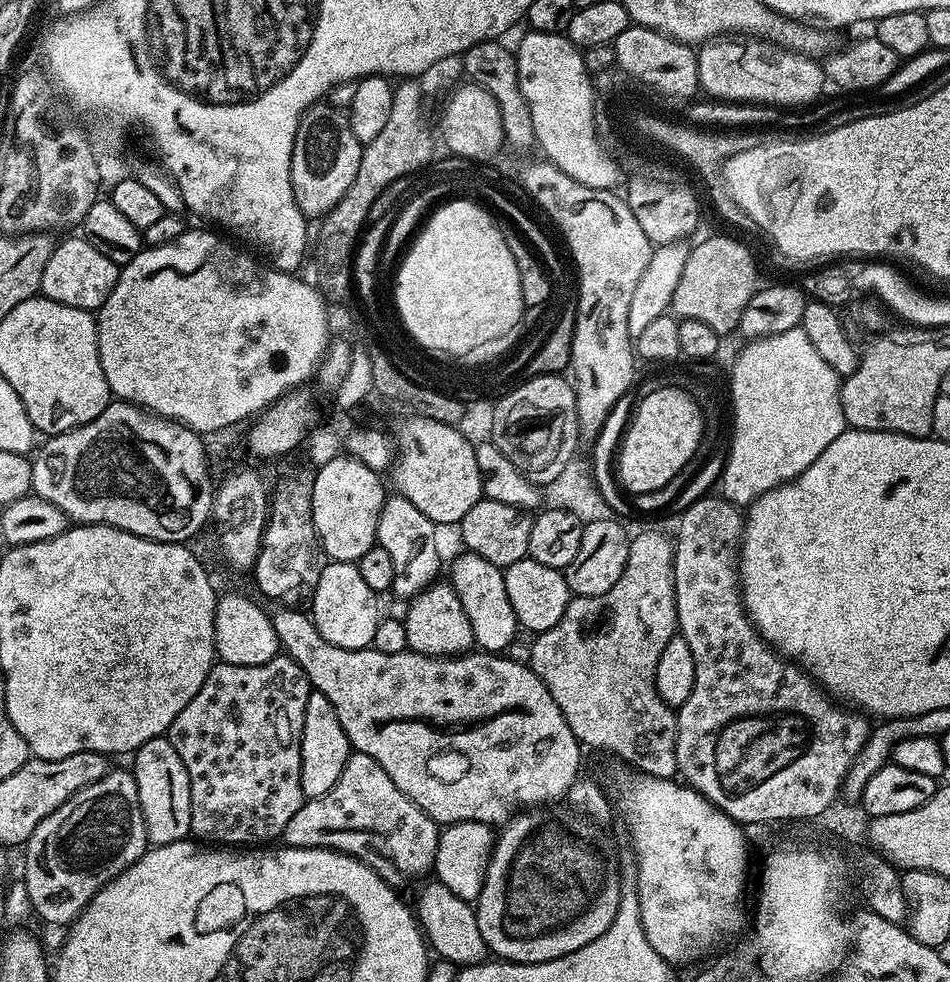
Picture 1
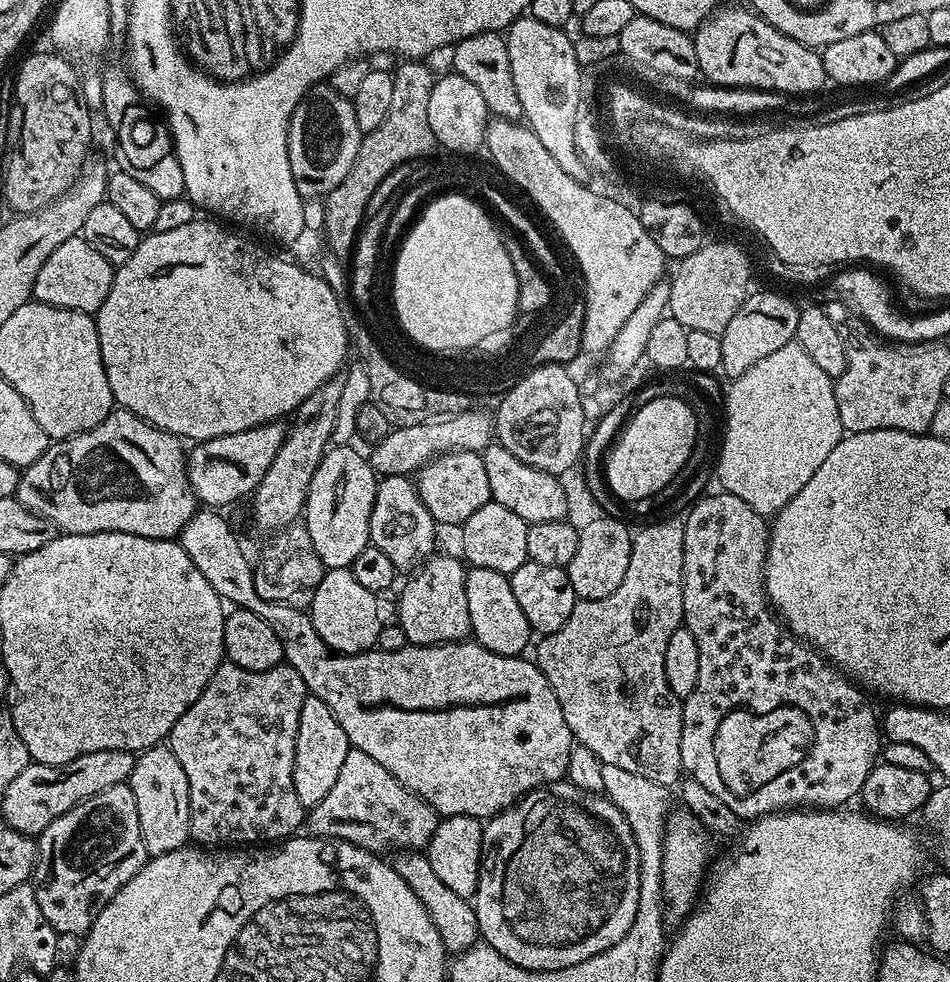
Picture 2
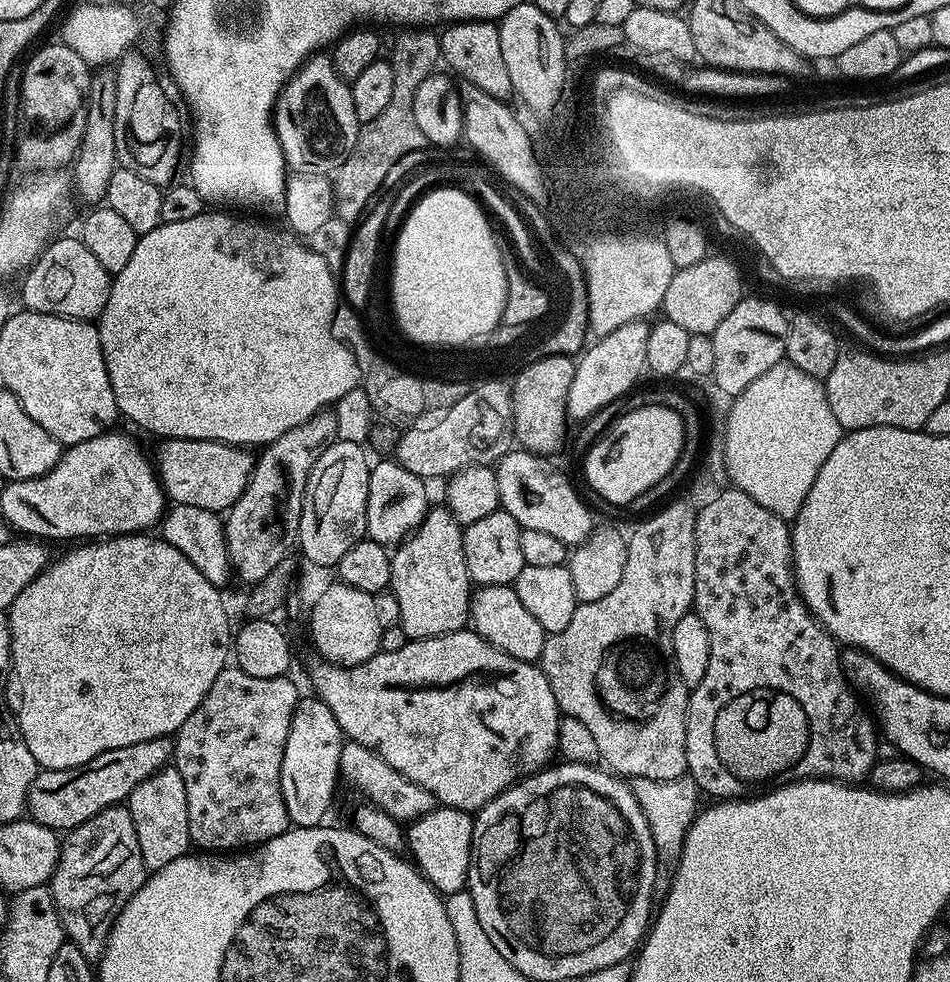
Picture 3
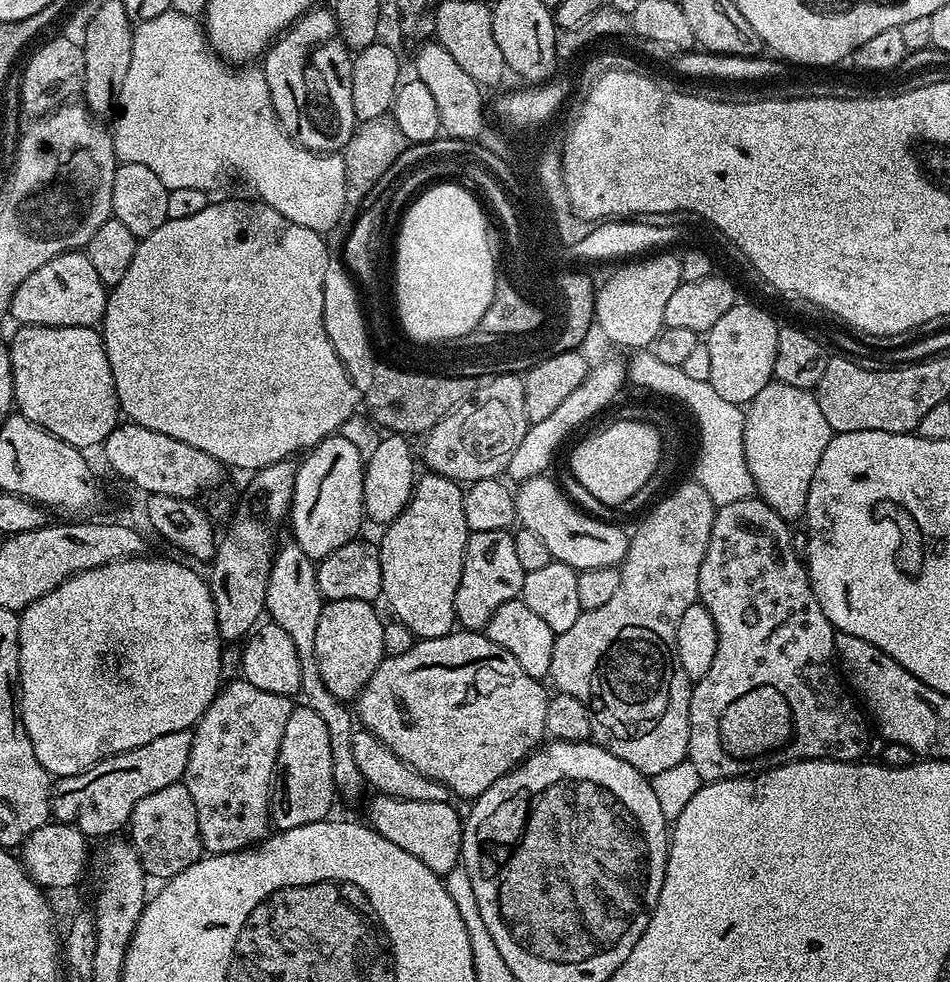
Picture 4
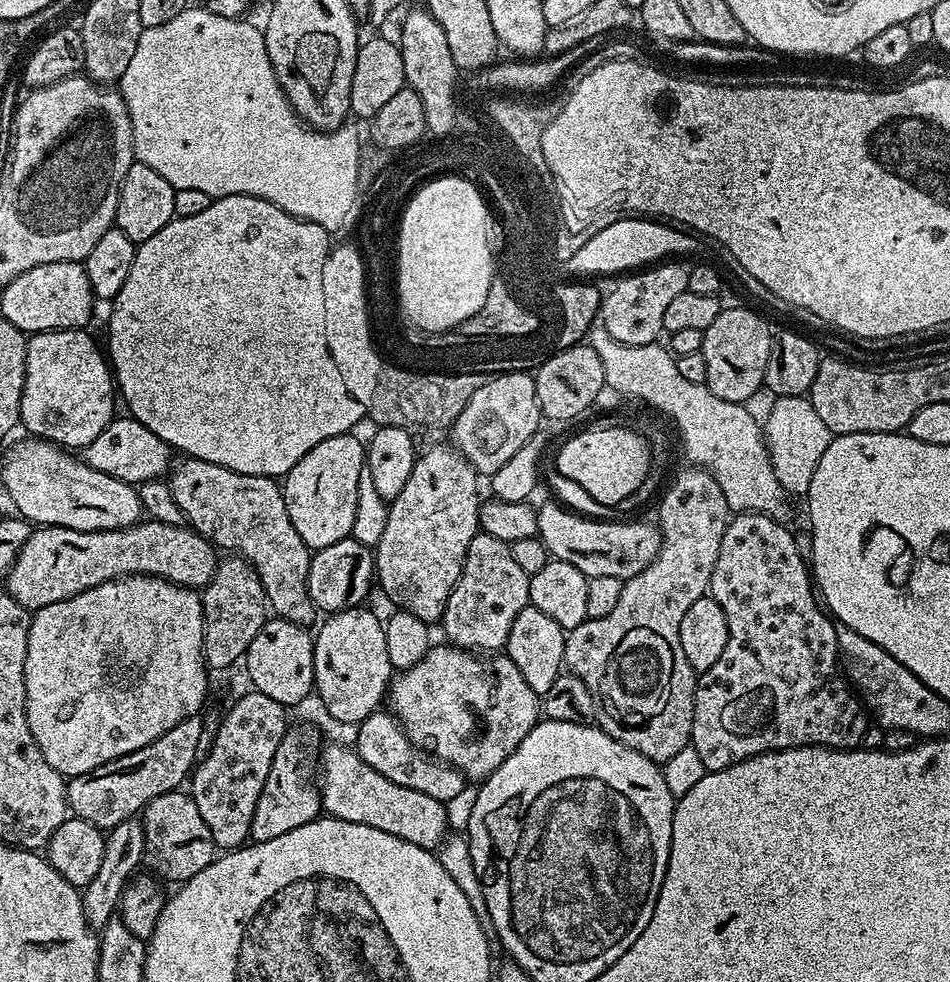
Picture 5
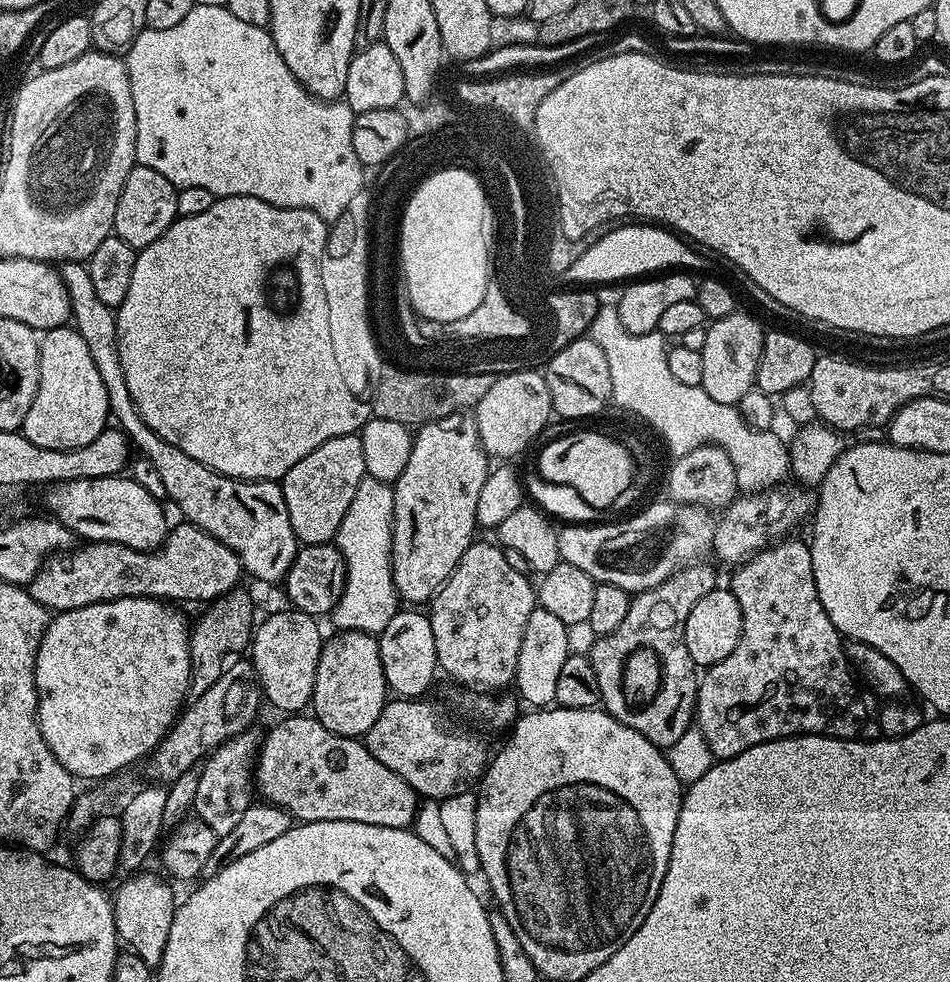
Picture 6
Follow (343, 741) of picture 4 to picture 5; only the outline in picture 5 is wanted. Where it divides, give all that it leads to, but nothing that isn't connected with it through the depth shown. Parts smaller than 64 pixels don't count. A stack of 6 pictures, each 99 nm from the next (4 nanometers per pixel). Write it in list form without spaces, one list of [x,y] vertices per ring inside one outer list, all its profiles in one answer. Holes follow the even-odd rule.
[[[191,458],[177,459],[171,465],[170,483],[187,527],[205,536],[217,549],[228,548],[224,550],[243,556],[254,566],[273,615],[311,627],[318,617],[306,586],[312,552],[290,520],[281,485],[270,476],[238,474],[226,466]]]

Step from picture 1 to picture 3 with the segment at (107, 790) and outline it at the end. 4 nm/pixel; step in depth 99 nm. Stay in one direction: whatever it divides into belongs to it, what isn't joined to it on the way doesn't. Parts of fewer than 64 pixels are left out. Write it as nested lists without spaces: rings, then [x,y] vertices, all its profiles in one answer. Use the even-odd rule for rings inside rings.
[[[127,807],[107,808],[82,822],[82,826],[67,829],[50,889],[65,937],[88,960],[98,962],[104,957],[116,915],[149,875],[149,869],[142,862],[138,834],[134,834],[134,818],[130,818]]]

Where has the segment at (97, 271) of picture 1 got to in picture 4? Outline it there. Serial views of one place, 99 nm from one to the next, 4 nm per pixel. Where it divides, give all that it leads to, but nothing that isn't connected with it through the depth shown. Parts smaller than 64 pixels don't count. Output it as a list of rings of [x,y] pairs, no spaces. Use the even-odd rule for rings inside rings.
[[[77,250],[63,252],[46,266],[38,266],[18,290],[14,290],[11,319],[16,319],[17,325],[23,326],[82,326],[91,328],[99,325],[104,319],[109,289],[98,278],[94,265],[90,263],[87,251]]]

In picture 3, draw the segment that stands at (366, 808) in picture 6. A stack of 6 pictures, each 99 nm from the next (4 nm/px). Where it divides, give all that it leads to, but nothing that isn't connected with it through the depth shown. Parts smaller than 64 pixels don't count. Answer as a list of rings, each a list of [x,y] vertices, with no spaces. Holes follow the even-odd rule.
[[[438,806],[407,825],[406,848],[409,853],[412,851],[411,859],[436,891],[444,896],[465,891],[472,857],[472,822],[469,813]]]

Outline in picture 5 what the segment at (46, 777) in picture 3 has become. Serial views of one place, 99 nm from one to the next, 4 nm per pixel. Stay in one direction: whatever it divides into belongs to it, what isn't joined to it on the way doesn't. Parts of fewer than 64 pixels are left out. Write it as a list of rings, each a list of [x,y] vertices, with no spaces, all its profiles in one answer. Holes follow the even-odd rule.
[[[199,715],[191,716],[182,722],[178,722],[178,726],[174,726],[174,730],[162,734],[162,738],[142,746],[142,750],[134,750],[130,754],[126,754],[117,760],[106,762],[86,774],[71,777],[67,781],[68,806],[71,815],[90,822],[95,828],[107,830],[118,826],[118,822],[131,820],[137,814],[143,813],[144,807],[154,798],[158,798],[158,794],[175,792],[183,785],[180,784],[183,780],[185,783],[189,779],[195,765],[194,753],[197,748],[198,737],[200,737],[201,733],[201,717]]]

